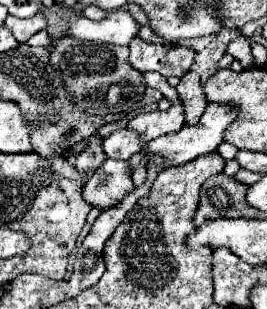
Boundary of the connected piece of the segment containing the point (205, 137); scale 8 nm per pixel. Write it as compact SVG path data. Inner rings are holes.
M208 102L208 108L204 110L198 126L184 126L180 132L172 132L172 134L166 134L166 136L160 136L156 140L152 140L140 154L130 158L130 168L136 168L136 164L140 162L142 154L164 156L168 160L168 166L180 166L180 164L186 164L190 160L194 160L196 156L204 156L204 154L214 152L216 146L222 142L228 124L232 124L232 120L236 120L236 114L238 114L238 110L232 104Z

